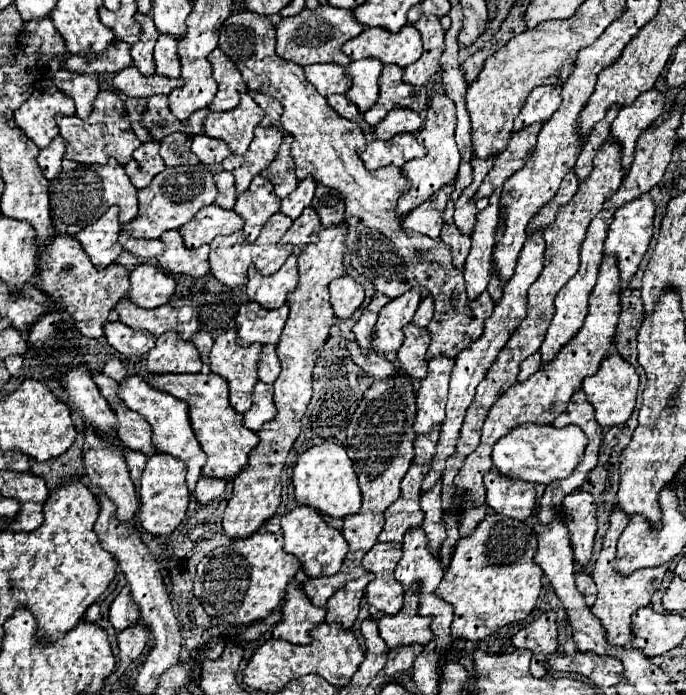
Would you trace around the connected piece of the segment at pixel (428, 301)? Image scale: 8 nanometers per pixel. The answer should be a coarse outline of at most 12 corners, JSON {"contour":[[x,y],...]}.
{"contour":[[424,294],[412,324],[426,326],[432,320],[432,296]]}

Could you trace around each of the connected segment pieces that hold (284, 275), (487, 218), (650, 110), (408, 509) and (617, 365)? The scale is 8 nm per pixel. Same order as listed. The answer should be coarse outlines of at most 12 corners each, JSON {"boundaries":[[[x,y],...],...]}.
{"boundaries":[[[292,254],[272,276],[248,272],[248,298],[274,310],[298,284]],[[500,194],[476,216],[472,250],[464,264],[468,298],[490,282]],[[642,92],[620,108],[610,136],[630,168],[640,134],[662,114],[664,92]],[[412,464],[386,510],[380,542],[402,542],[420,526],[420,484],[430,466]],[[620,354],[582,382],[600,426],[624,424],[640,376]]]}

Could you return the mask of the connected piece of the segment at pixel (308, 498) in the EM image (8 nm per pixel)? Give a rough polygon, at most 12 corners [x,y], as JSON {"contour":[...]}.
{"contour":[[324,442],[294,466],[298,504],[344,518],[360,510],[346,450]]}

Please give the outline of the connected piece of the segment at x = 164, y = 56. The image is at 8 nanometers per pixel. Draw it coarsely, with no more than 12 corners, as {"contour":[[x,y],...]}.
{"contour":[[160,34],[154,48],[156,74],[180,78],[178,38]]}

